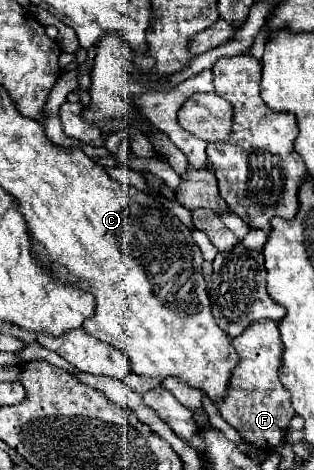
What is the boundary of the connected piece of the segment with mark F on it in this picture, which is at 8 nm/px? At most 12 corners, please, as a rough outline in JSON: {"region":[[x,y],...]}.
{"region":[[274,321],[232,345],[240,363],[224,421],[256,449],[274,449],[294,417],[278,379],[284,351]]}

